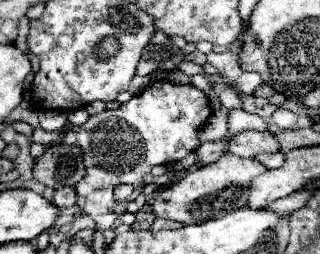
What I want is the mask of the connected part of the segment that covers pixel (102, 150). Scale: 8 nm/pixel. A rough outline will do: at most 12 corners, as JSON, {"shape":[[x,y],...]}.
{"shape":[[156,80],[70,126],[80,210],[110,228],[154,166],[198,148],[210,102]]}

